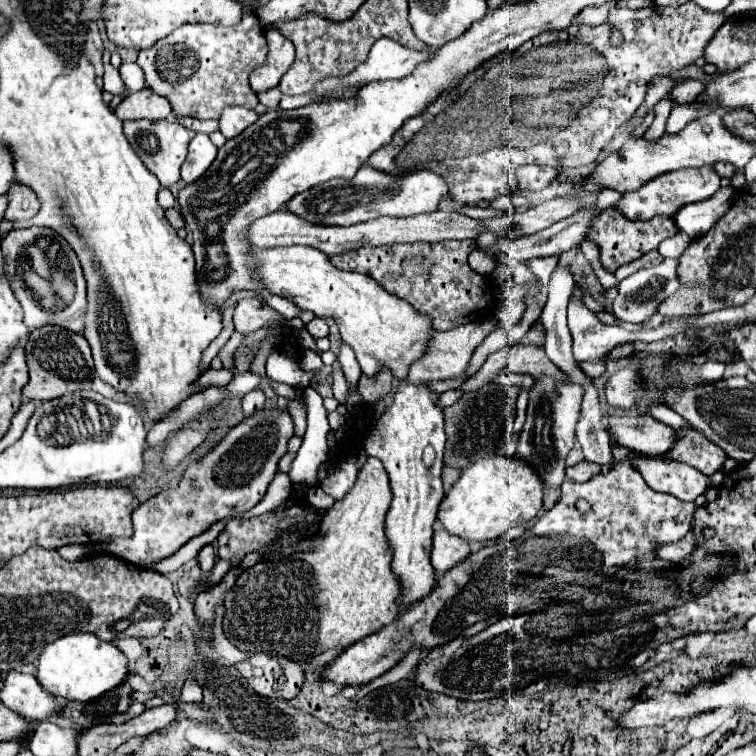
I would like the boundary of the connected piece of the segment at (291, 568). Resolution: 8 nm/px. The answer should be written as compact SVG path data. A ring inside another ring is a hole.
M368 456L360 468L354 488L326 512L320 526L320 540L312 552L298 552L272 562L260 562L244 570L234 588L224 598L224 636L242 652L276 652L292 660L310 660L334 646L350 644L378 632L398 614L398 598L402 596L400 578L392 572L394 550L386 538L386 512L392 502L392 490L386 468L374 456Z

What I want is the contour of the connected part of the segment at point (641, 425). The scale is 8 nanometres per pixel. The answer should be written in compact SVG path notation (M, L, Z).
M608 416L612 444L640 454L666 454L674 444L674 430L650 416Z

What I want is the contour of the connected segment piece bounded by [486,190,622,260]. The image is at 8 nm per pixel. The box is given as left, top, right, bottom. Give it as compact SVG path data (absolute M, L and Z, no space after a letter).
M604 190L604 192L598 196L598 202L596 202L596 208L594 208L594 210L590 210L590 212L576 212L574 216L564 218L564 220L552 224L550 228L540 230L538 234L524 236L524 238L516 238L514 242L508 240L508 238L498 238L498 244L496 244L494 248L486 250L486 252L488 252L488 254L504 252L506 256L510 256L510 258L514 258L514 260L530 260L530 258L542 258L542 256L552 256L552 254L560 254L560 252L564 252L564 250L570 250L572 246L580 244L580 242L586 238L586 232L588 232L588 228L590 228L592 218L594 218L598 212L614 206L620 198L622 198L622 194L618 194L618 192L614 192L614 190Z

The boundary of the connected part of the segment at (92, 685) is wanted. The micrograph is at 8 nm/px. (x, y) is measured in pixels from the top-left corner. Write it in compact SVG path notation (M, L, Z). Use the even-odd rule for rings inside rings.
M78 632L62 636L44 646L42 654L38 656L38 682L40 686L60 698L70 700L92 700L100 694L112 690L114 686L122 684L128 674L126 656L110 642L100 640L94 634Z

